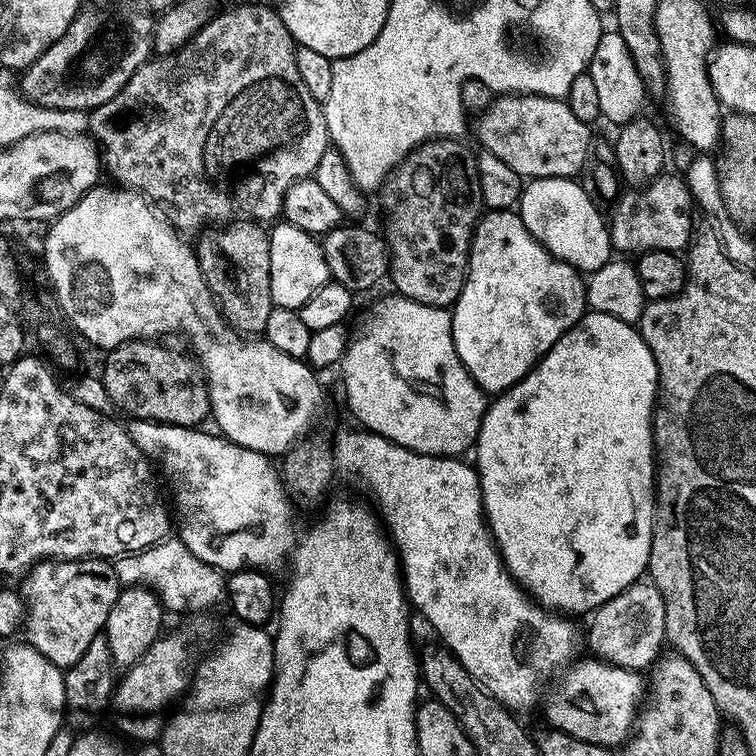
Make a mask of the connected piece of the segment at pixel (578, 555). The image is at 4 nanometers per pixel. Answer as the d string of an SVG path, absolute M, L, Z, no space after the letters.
M589 311L581 316L576 325L543 356L531 372L527 372L513 388L499 393L489 403L474 445L474 453L476 452L474 467L480 474L480 492L484 495L484 514L508 575L536 603L560 614L572 614L568 612L591 614L597 608L601 608L607 600L614 598L622 590L626 590L626 586L630 586L635 580L645 575L650 558L654 519L656 466L652 418L657 399L658 373L654 354L650 354L639 331L633 325L622 322L610 314Z

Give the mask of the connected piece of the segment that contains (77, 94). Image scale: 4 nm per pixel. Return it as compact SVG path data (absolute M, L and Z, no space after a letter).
M91 6L81 8L74 22L70 22L66 34L62 34L58 42L51 44L29 68L23 69L21 76L24 77L18 80L19 91L44 108L58 110L88 112L110 102L110 98L117 96L122 86L130 82L133 74L154 52L153 17L147 11L137 8L91 8Z

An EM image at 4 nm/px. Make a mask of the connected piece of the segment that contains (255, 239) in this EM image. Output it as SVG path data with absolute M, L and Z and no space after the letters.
M237 220L233 223L217 227L215 230L208 230L199 237L200 241L195 241L194 251L196 260L200 263L202 274L208 283L208 289L212 291L213 296L216 297L216 302L220 306L220 313L224 315L225 320L241 334L260 334L263 333L266 326L266 318L270 318L270 310L274 307L272 303L272 295L270 294L270 250L268 249L268 232L265 231L259 223L250 220Z

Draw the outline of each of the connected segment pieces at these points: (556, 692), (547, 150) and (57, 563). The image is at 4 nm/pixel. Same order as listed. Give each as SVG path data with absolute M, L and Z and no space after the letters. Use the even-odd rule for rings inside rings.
M580 660L563 669L560 681L547 692L542 700L544 716L551 727L558 732L565 732L582 742L590 742L594 746L602 746L613 750L619 749L633 735L638 724L638 713L646 696L646 680L635 668L619 668L613 664L605 664L603 660Z
M502 94L495 97L491 105L477 117L476 134L485 151L502 159L515 173L522 178L533 179L543 176L555 176L560 173L575 173L580 166L580 152L589 149L591 127L580 118L575 117L567 101L550 99L548 96ZM516 124L548 124L548 128L528 128L528 136L524 132L516 132ZM552 124L572 124L572 128L564 128L564 136L558 141L548 132L556 132ZM544 136L544 140L541 137ZM561 148L564 152L556 152Z
M107 559L42 560L23 577L26 619L22 629L27 643L54 666L66 670L86 654L86 646L104 631L110 606L122 590L116 569Z

